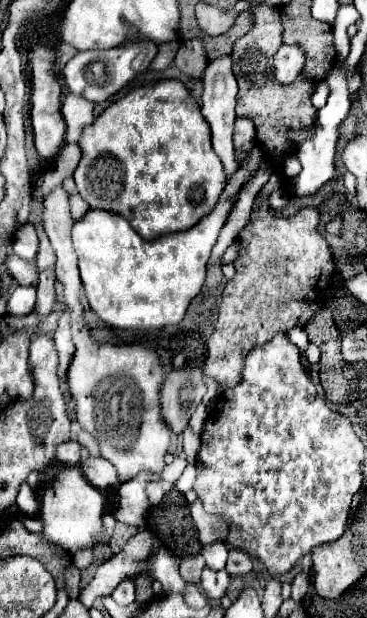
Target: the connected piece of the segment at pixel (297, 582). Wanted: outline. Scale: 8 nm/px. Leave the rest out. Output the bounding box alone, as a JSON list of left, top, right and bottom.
[291,572,310,601]

